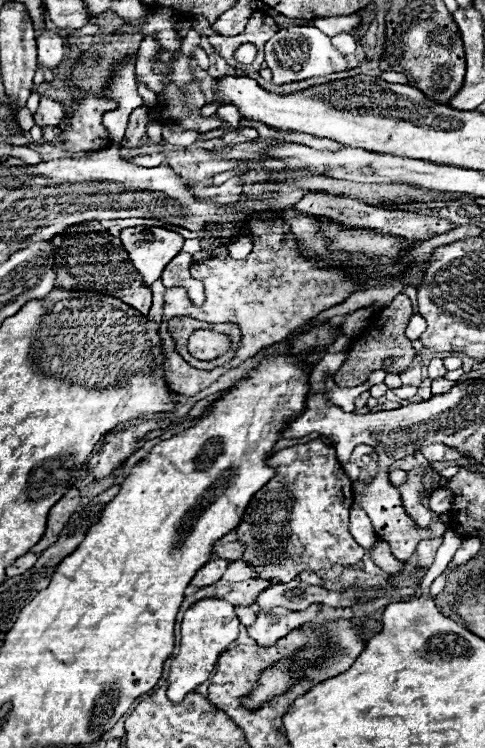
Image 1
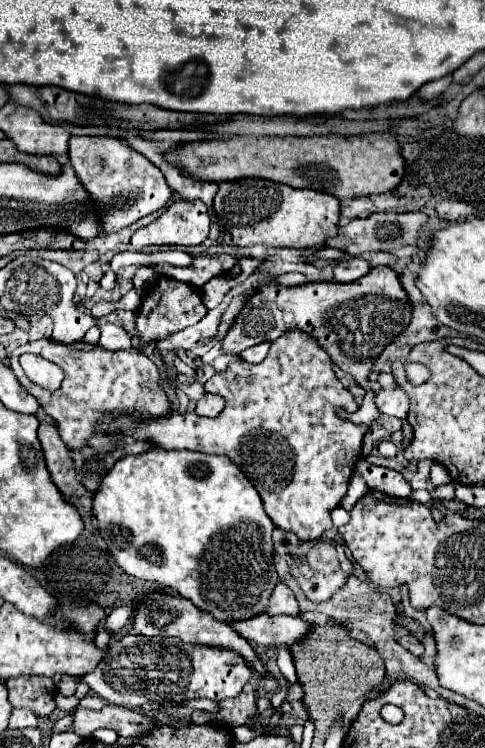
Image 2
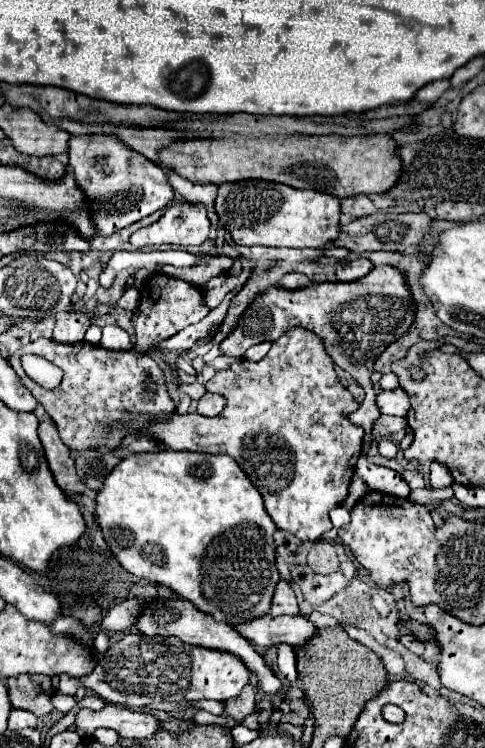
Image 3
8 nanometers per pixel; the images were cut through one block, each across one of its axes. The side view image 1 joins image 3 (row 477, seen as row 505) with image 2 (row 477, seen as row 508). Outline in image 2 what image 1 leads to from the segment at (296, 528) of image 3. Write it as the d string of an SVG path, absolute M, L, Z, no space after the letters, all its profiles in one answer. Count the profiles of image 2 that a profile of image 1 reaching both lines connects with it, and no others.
M294 330L294 332L288 332L288 334L282 334L280 338L276 338L276 342L272 342L272 348L270 348L270 354L268 358L262 362L262 364L248 364L244 360L234 360L224 372L218 372L214 374L206 384L204 384L206 392L210 394L218 394L226 400L226 406L224 410L216 416L216 418L202 418L198 414L178 414L178 412L172 412L164 418L150 418L150 420L132 420L130 416L120 416L120 418L102 418L98 420L96 424L96 430L102 432L102 434L122 434L124 438L130 436L134 440L148 440L152 442L154 446L158 448L164 448L164 450L192 450L192 452L204 452L204 454L220 454L220 456L226 456L230 458L232 462L238 464L238 468L244 472L244 476L252 482L252 486L258 490L262 502L264 502L264 510L266 514L272 518L274 526L286 530L286 532L294 532L302 542L308 542L308 540L316 540L320 538L326 530L332 528L332 518L330 518L330 512L334 508L340 506L340 498L344 496L344 492L348 490L348 482L350 482L350 476L356 468L356 462L360 458L360 450L362 450L362 438L364 434L368 432L366 426L362 424L354 424L350 420L342 420L334 414L336 408L344 408L346 412L356 412L358 410L358 404L354 400L354 396L340 384L340 380L336 378L334 370L332 370L332 360L326 356L326 352L318 346L316 340L312 340L308 334L300 332L300 330Z

